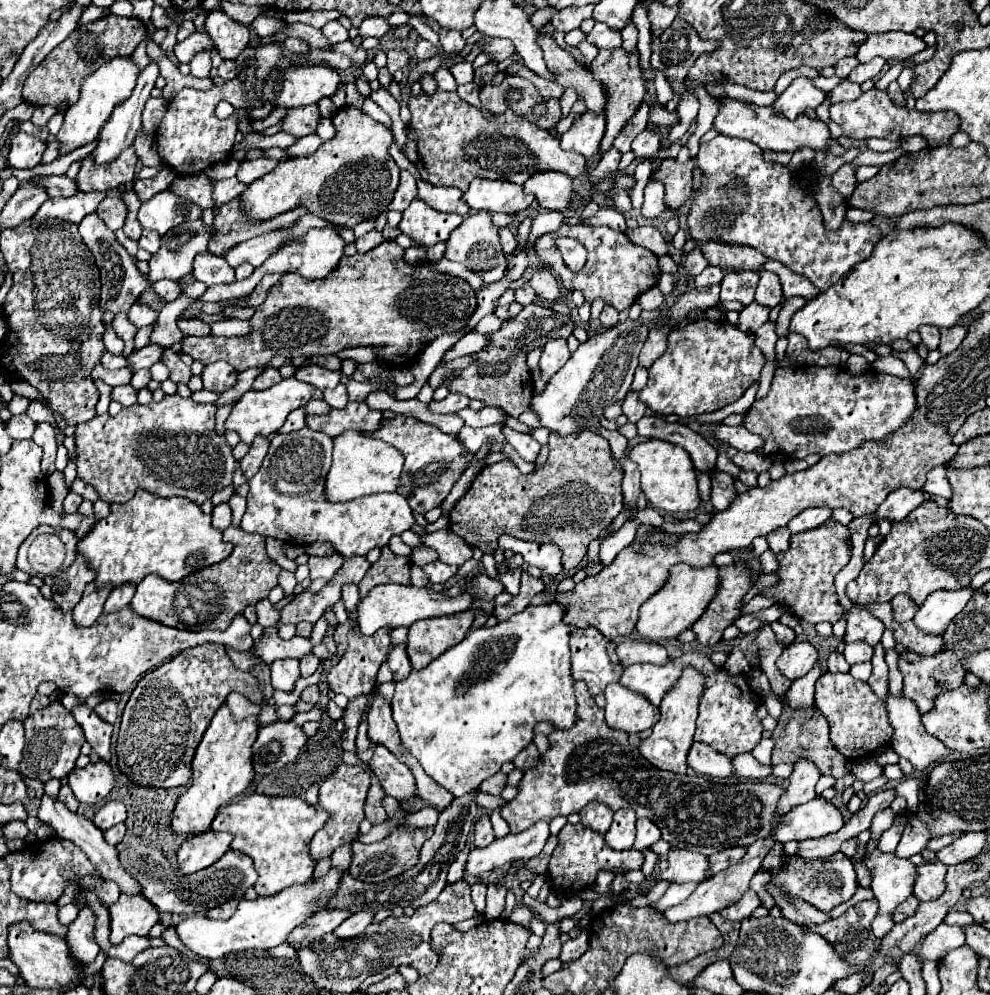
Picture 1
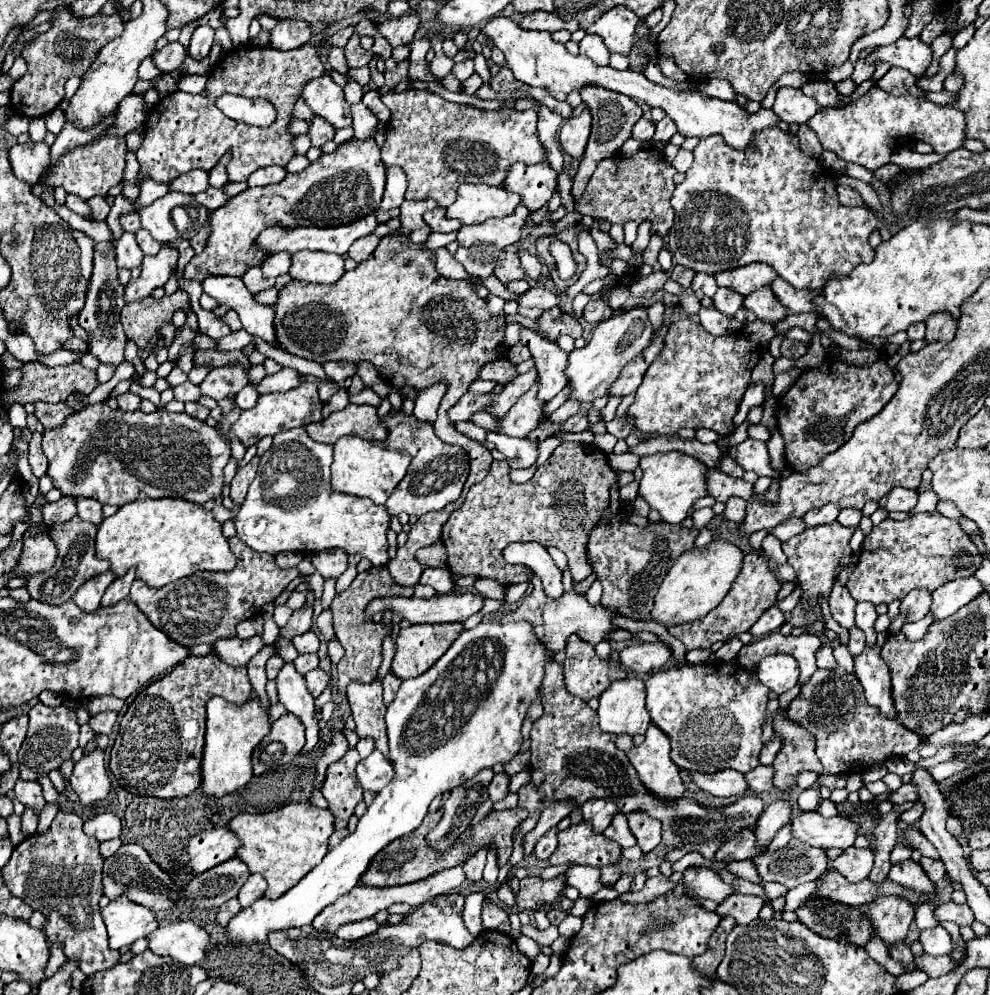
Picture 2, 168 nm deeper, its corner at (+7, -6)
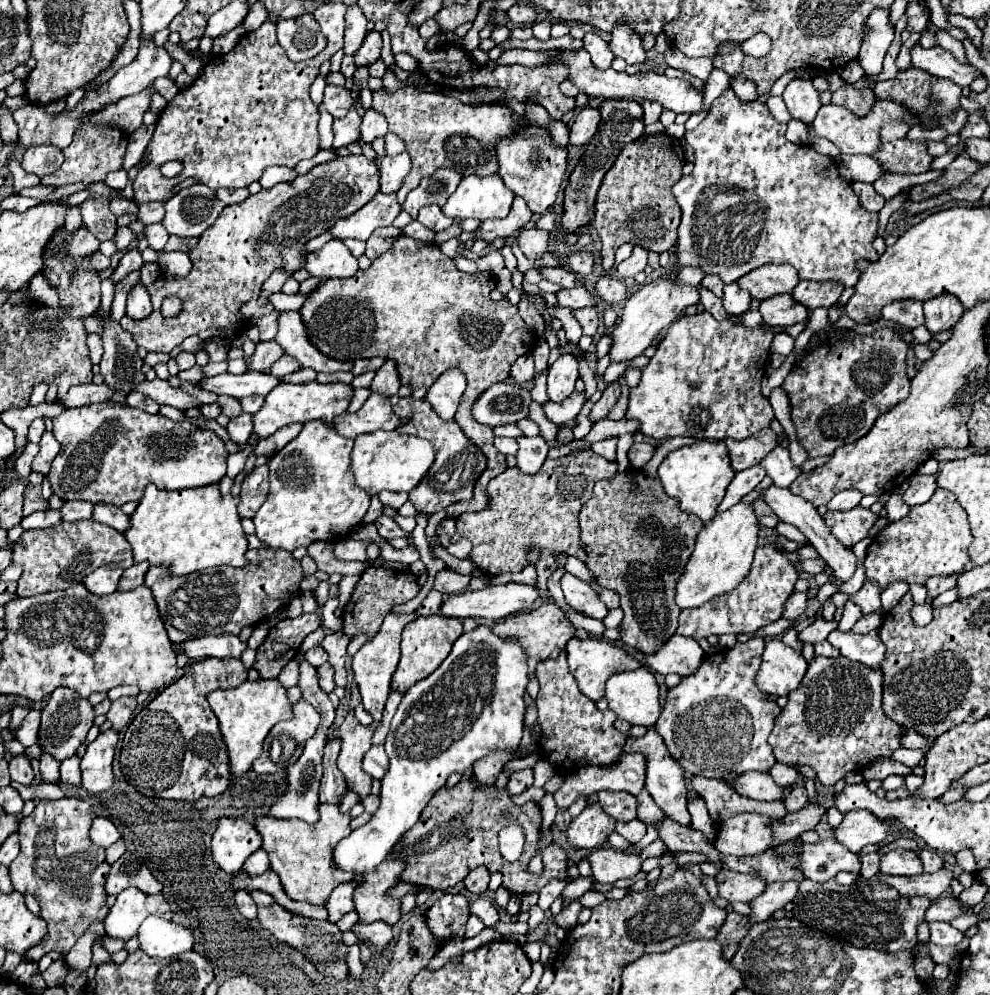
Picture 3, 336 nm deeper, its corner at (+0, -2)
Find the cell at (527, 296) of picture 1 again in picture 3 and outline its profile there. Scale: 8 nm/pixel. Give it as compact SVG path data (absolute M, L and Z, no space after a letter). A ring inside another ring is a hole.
M574 286L570 290L562 288L560 292L556 292L556 300L560 306L566 306L566 308L586 308L586 306L594 306L594 300L592 296L588 294L588 290L584 286Z

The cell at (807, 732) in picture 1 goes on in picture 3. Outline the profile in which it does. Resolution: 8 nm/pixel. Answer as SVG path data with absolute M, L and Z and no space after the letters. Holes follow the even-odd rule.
M798 772L798 780L790 786L790 794L786 796L784 804L786 804L786 810L788 812L794 812L794 810L802 810L806 806L806 788L804 788L804 774Z

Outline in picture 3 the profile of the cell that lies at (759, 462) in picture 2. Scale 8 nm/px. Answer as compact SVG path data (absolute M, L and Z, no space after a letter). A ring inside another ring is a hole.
M776 446L766 458L762 458L760 466L766 468L766 474L774 480L778 488L788 488L800 474L800 468L792 464L788 450L780 446Z

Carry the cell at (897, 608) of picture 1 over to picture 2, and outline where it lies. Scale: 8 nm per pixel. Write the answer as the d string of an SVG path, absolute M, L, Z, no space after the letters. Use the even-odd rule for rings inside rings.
M911 590L901 600L901 612L905 612L907 622L917 622L925 618L929 608L931 608L931 592L927 590Z

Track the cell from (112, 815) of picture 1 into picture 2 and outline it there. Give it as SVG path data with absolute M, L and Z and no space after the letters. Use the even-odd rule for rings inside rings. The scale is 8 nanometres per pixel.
M111 812L97 814L85 822L83 830L87 836L95 836L99 842L107 842L121 834L121 820Z

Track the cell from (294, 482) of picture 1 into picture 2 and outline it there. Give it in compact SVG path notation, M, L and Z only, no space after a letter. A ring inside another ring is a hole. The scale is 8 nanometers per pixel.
M305 428L279 432L273 446L261 456L257 478L235 516L237 536L255 552L277 556L279 552L321 552L341 548L347 554L369 558L373 566L385 566L389 514L367 498L337 494L331 488L333 446L309 438Z

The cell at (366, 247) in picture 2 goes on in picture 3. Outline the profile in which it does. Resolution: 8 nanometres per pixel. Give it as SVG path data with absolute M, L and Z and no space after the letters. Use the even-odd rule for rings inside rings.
M388 226L388 228L378 228L372 232L372 236L366 240L366 256L370 260L376 260L378 256L382 256L390 246L392 242L396 240L396 236L400 236L402 232L394 226Z

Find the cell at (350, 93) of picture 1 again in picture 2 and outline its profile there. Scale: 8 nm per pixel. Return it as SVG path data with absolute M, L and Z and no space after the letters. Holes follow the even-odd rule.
M361 102L351 106L353 112L353 129L355 137L363 140L374 134L374 128L378 124L378 120L374 114L371 114Z

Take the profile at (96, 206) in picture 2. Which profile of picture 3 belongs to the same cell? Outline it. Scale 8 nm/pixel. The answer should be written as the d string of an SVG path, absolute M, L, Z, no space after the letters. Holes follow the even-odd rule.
M110 198L110 210L116 214L116 216L122 216L122 214L128 214L128 212L134 212L138 210L138 204L126 200L126 198Z

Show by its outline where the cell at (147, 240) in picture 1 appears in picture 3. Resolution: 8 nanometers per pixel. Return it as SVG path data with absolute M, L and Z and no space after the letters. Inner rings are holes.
M150 224L144 228L144 234L146 234L146 240L150 244L150 248L154 250L162 250L164 244L168 242L168 232L162 224Z

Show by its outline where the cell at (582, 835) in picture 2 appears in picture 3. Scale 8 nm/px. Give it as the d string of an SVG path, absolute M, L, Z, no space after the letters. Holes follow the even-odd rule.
M596 802L586 806L580 816L570 822L568 844L574 848L600 848L608 842L608 836L614 832L614 820L604 814L602 806Z

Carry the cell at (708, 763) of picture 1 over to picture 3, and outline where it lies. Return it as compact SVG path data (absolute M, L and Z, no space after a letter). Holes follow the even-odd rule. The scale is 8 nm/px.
M742 772L734 782L734 790L740 796L748 796L754 800L780 800L782 796L782 788L768 776L762 772Z

